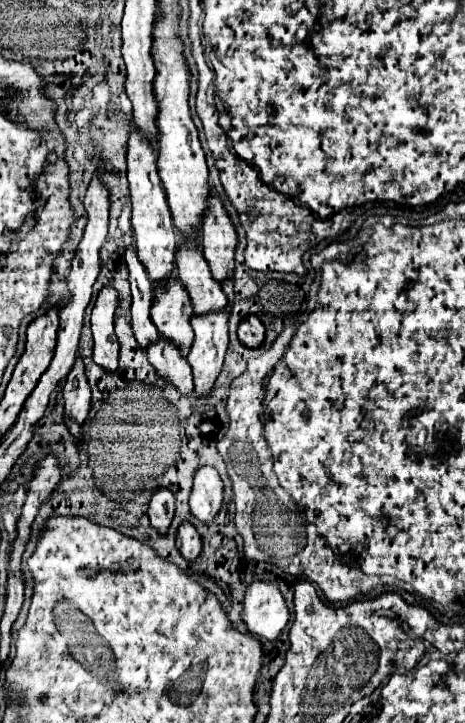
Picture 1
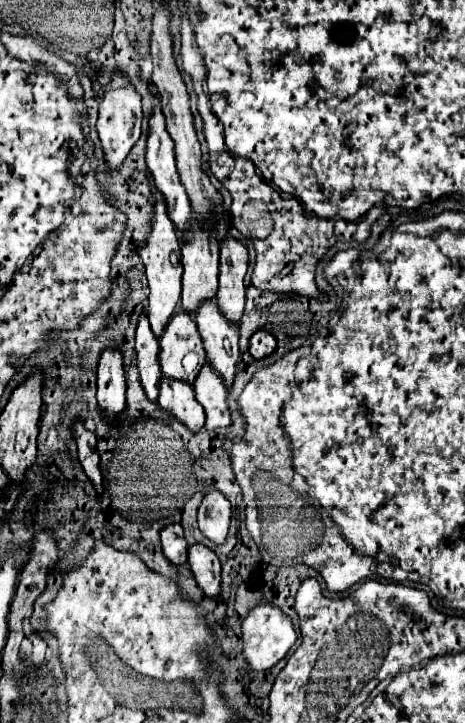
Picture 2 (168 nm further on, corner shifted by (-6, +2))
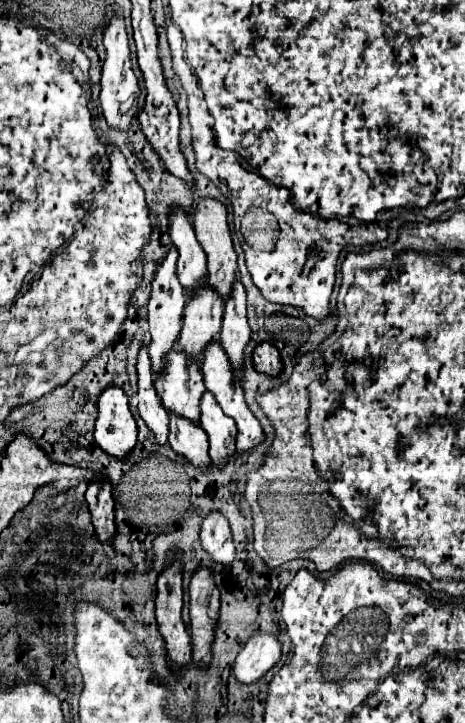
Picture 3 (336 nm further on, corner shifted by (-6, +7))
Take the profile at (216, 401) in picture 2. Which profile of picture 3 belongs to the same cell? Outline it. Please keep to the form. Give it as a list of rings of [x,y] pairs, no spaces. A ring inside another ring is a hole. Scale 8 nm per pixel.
[[[206,391],[200,401],[200,427],[204,427],[210,439],[210,457],[216,465],[224,465],[226,459],[236,451],[236,423],[232,417],[224,415],[222,407],[216,403],[214,395]]]

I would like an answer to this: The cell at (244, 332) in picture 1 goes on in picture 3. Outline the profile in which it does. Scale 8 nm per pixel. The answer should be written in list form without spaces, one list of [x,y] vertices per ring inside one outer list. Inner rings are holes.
[[[258,343],[258,347],[252,353],[252,361],[256,371],[268,373],[268,375],[278,375],[282,369],[280,353],[276,347],[272,347],[272,343]]]

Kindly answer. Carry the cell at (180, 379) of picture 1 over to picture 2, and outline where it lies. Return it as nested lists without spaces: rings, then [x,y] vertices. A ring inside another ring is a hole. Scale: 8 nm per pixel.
[[[160,380],[158,404],[172,418],[182,422],[188,430],[200,432],[204,428],[204,410],[196,404],[194,388],[190,384],[180,384],[180,380]]]

